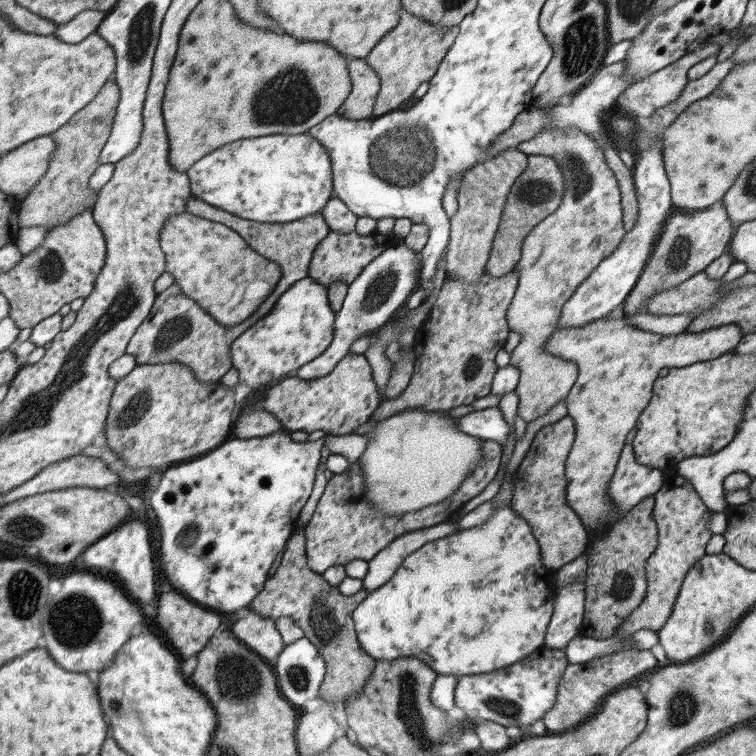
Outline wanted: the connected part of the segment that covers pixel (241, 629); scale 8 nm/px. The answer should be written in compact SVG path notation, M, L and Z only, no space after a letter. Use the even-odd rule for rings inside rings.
M245 609L231 628L236 640L253 650L271 667L285 647L275 620L261 616L254 609Z

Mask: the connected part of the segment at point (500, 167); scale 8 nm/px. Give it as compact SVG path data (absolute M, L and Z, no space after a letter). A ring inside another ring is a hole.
M513 147L491 159L474 165L462 176L461 186L457 192L458 210L450 218L446 272L448 278L452 278L452 280L447 281L462 280L462 282L478 282L480 280L480 276L482 276L482 272L484 272L490 256L494 235L498 231L498 223L500 223L500 217L502 217L502 209L504 209L504 203L506 203L506 197L508 197L508 193L510 193L510 189L512 189L518 176L521 176L522 172L526 170L528 157L529 155Z

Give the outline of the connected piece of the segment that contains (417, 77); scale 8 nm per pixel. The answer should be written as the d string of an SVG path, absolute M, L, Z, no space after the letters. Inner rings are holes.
M400 8L398 26L394 26L365 58L381 80L381 87L370 118L385 116L399 110L400 106L404 106L404 102L412 98L416 89L420 88L420 84L429 81L436 74L442 59L458 35L458 25L442 28Z

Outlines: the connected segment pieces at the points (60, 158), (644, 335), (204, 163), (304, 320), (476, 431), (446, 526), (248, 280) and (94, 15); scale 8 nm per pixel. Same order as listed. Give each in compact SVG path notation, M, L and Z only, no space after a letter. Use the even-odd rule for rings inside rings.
M113 79L106 81L94 100L87 104L82 111L76 112L75 116L64 127L54 133L53 140L55 148L52 158L48 163L46 174L34 186L28 194L21 197L21 208L19 209L19 228L30 228L32 226L44 226L46 230L56 228L60 224L66 224L74 216L86 212L97 200L98 190L89 186L90 178L99 168L98 158L107 139L111 134L111 126L114 125L118 102L120 102L120 87Z
M608 316L590 322L584 328L556 328L548 344L544 345L544 352L560 356L564 360L571 360L578 366L578 377L573 388L566 397L568 415L574 419L575 441L565 464L565 477L568 482L566 489L567 502L570 508L580 517L589 536L589 544L594 540L607 536L607 531L619 521L614 503L608 495L608 484L616 472L616 464L620 452L625 445L624 440L633 426L636 426L638 417L650 402L653 385L662 368L682 368L698 362L714 360L723 354L733 352L742 338L742 330L738 325L724 325L712 328L698 334L682 332L676 335L660 335L639 329L623 318Z
M307 132L236 140L196 161L186 172L194 197L246 220L294 222L321 212L332 198L332 162Z
M309 276L294 283L274 304L274 308L242 332L230 346L230 357L232 357L232 367L238 369L238 379L254 392L266 384L275 384L279 378L286 376L292 370L299 370L306 363L318 358L332 344L334 340L334 320L335 312L330 306L328 289L317 280Z
M498 406L474 410L458 418L457 424L460 431L483 440L494 440L502 446L502 449L512 432L510 424L504 419Z
M445 521L431 527L412 530L412 532L406 532L392 540L390 544L386 545L386 548L380 550L372 560L368 561L369 569L362 579L363 589L370 592L381 588L396 574L396 570L400 568L400 564L404 562L404 558L408 554L416 552L420 546L424 546L430 540L444 538L444 536L460 530L460 528L456 528L457 521Z
M186 211L168 217L160 231L159 244L166 255L165 271L174 277L174 282L180 285L186 297L194 299L222 326L236 326L248 316L252 316L256 308L272 294L282 276L278 263L256 253L241 237L224 224L194 216Z
M85 10L74 16L68 23L59 24L55 37L68 44L78 44L87 36L96 33L107 11Z

